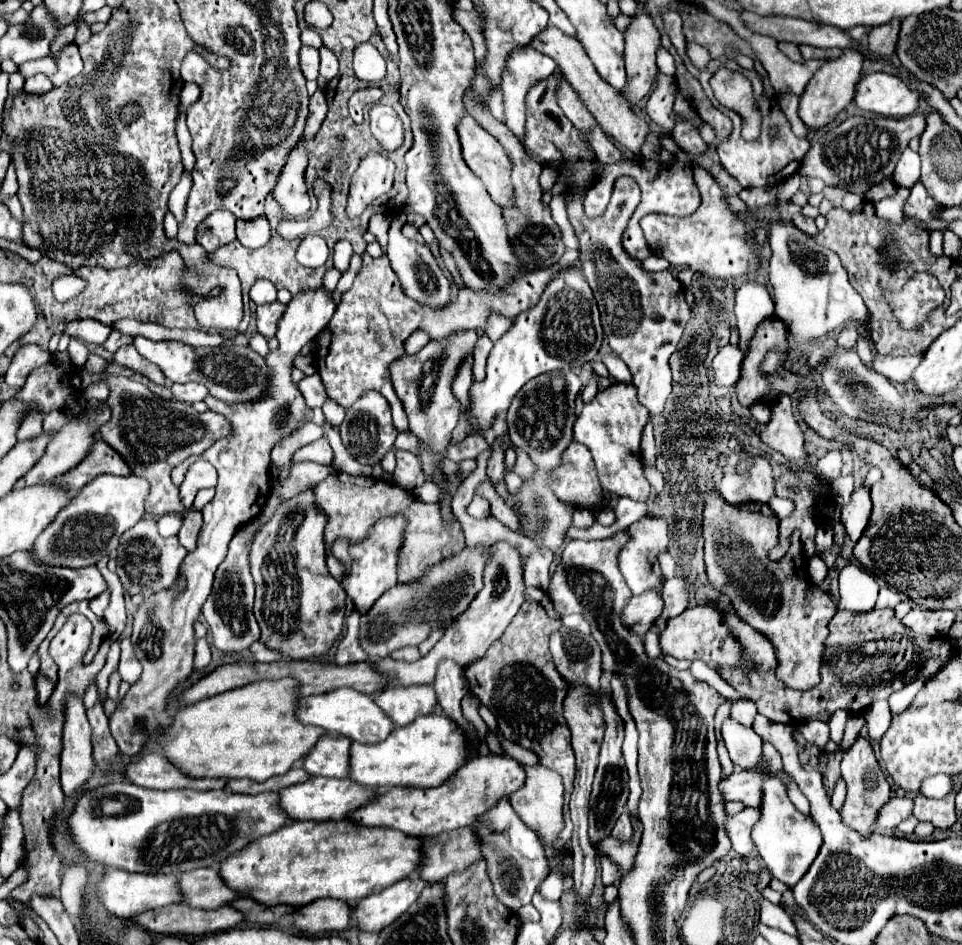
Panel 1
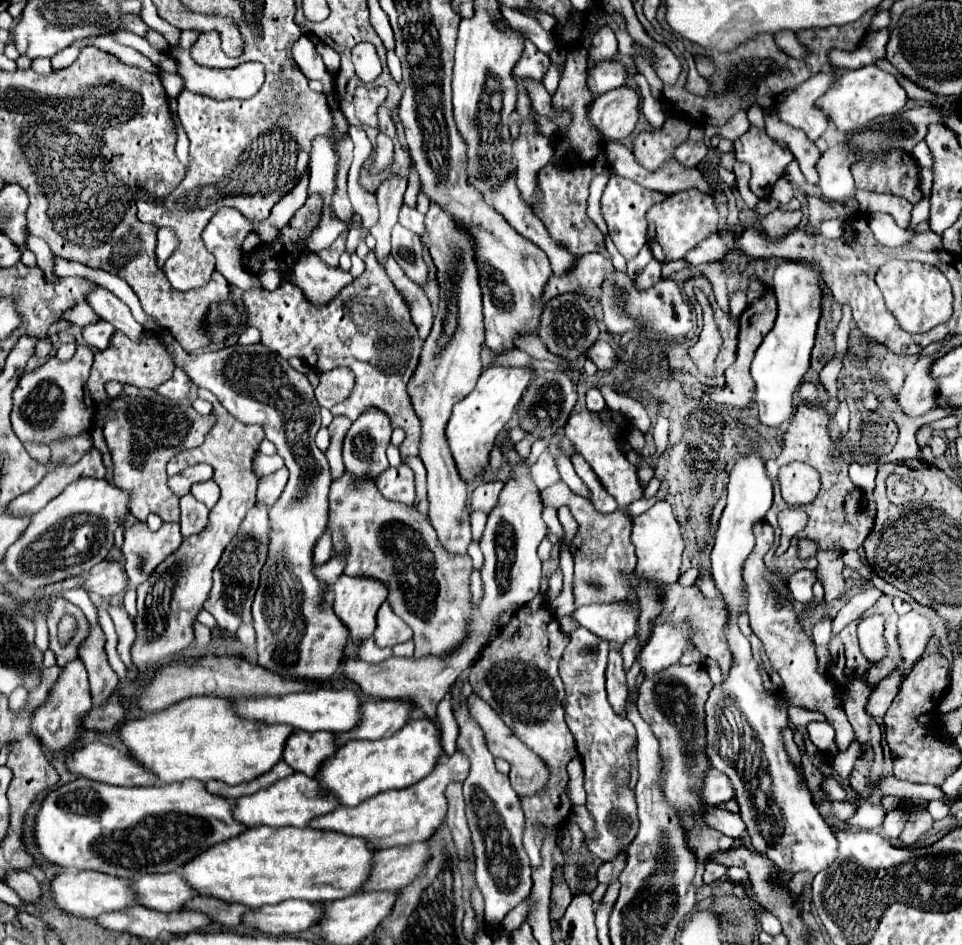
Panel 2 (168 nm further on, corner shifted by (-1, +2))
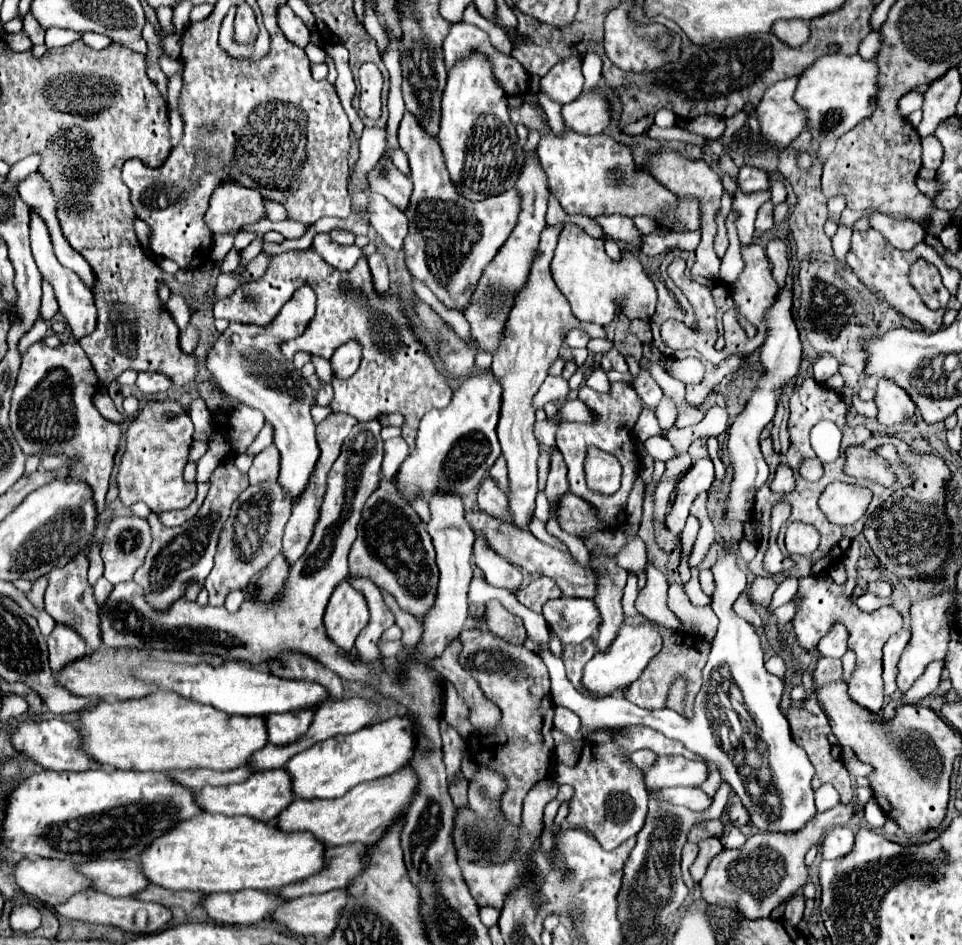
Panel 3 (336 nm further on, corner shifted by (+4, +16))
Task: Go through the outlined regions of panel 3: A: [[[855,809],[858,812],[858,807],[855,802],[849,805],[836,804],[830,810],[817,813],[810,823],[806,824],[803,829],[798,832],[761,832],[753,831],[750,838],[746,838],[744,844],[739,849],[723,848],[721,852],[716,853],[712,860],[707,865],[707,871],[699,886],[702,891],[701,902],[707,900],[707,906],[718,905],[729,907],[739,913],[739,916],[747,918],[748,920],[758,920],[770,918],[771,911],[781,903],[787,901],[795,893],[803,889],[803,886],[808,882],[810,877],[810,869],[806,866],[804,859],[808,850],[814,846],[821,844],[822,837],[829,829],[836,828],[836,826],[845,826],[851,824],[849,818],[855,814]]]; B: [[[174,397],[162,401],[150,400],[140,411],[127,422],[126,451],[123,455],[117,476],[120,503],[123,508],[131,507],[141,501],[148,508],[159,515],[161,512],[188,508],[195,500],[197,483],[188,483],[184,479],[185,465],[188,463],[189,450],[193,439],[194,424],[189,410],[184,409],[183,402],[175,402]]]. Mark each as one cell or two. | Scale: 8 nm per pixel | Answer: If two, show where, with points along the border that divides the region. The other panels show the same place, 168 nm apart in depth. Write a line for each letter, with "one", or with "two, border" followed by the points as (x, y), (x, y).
A: one
B: one

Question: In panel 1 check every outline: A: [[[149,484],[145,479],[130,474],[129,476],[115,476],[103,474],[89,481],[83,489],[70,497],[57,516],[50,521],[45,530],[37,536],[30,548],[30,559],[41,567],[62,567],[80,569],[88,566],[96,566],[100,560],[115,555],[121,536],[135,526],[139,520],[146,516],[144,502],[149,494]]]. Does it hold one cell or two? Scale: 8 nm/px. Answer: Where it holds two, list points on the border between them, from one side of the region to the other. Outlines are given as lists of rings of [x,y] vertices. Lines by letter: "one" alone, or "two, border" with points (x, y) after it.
A: one

